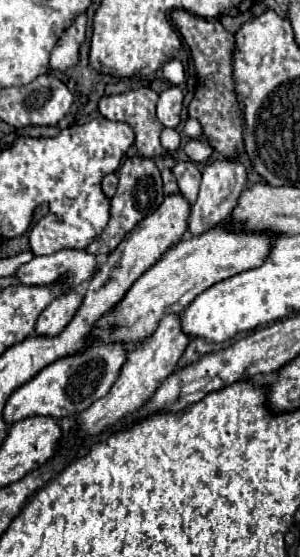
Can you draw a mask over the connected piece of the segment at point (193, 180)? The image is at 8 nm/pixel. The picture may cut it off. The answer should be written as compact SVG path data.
M181 161L171 171L173 171L175 179L177 179L181 195L189 201L189 205L193 205L195 199L197 199L199 183L201 183L201 171L191 161Z

